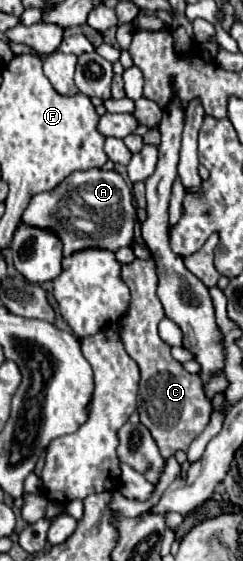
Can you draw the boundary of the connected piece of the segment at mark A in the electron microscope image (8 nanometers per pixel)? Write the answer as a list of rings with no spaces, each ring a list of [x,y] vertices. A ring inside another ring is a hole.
[[[100,168],[74,172],[66,180],[62,180],[62,184],[58,184],[52,192],[36,194],[22,214],[24,224],[54,232],[62,242],[64,256],[72,256],[88,248],[116,252],[124,246],[132,246],[134,218],[136,210],[132,206],[132,192],[124,178],[116,170],[104,172]]]

